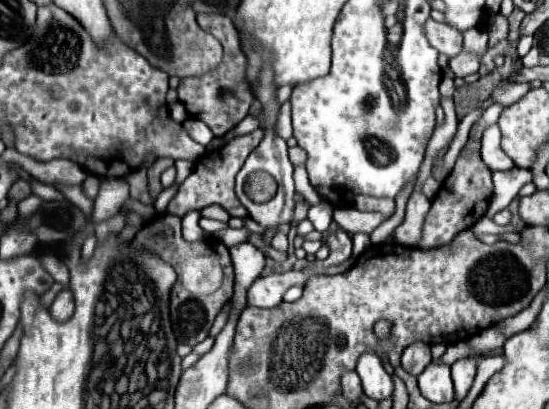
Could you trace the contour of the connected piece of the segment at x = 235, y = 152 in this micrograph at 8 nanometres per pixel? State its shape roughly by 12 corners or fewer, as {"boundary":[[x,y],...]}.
{"boundary":[[264,130],[206,152],[180,184],[168,212],[220,204],[246,218],[232,184]]}

